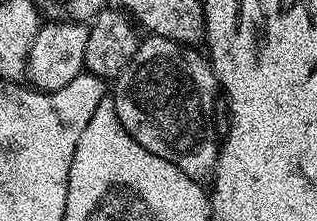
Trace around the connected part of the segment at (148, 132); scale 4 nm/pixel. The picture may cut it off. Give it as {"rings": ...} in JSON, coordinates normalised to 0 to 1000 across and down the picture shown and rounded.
{"rings":[[[470,158],[391,271],[394,308],[369,339],[369,380],[350,394],[350,462],[388,584],[429,647],[451,656],[464,692],[489,692],[514,729],[539,729],[590,801],[647,819],[685,765],[691,697],[691,611],[672,579],[672,462],[691,448],[691,380],[644,262],[618,267],[593,249],[587,217],[527,167]]]}

